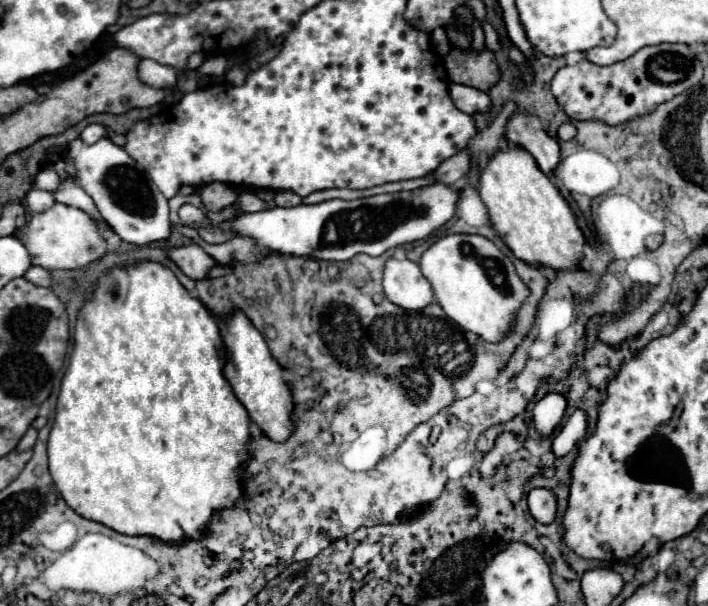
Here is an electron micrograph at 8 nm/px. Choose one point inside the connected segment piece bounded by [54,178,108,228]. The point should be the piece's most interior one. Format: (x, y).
(68, 192)

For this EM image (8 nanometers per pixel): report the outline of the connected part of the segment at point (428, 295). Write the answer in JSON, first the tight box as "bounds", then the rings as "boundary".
{"bounds":[384,258,434,310],"boundary":[[[390,258],[386,262],[386,268],[384,268],[384,292],[386,292],[386,298],[404,308],[404,310],[424,310],[426,306],[430,306],[434,302],[434,290],[430,286],[430,282],[422,276],[420,272],[420,266],[408,258]]]}

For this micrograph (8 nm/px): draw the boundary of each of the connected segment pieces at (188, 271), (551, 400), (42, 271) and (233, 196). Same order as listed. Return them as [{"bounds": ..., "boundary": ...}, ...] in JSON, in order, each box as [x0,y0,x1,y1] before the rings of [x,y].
[{"bounds":[168,242,216,280],"boundary":[[[196,242],[168,248],[168,258],[192,280],[202,280],[208,276],[208,272],[216,266],[210,254],[204,252],[204,248]]]},{"bounds":[534,394,566,436],"boundary":[[[548,394],[534,406],[534,424],[540,436],[552,434],[552,430],[560,424],[566,410],[566,400],[560,394]]]},{"bounds":[24,266,54,286],"boundary":[[[32,266],[32,268],[24,274],[24,278],[30,280],[32,284],[36,284],[36,286],[54,286],[52,274],[50,274],[46,268],[40,268],[40,266]]]},{"bounds":[200,182,238,212],"boundary":[[[212,182],[212,184],[202,186],[200,196],[202,196],[204,206],[210,212],[220,212],[238,200],[238,194],[232,190],[232,186],[222,184],[222,182]]]}]

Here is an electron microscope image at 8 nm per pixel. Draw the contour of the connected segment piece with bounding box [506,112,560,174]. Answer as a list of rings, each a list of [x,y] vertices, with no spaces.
[[[518,112],[506,126],[506,138],[510,144],[526,150],[544,174],[552,174],[560,164],[560,148],[556,138],[544,130],[536,130],[526,112]]]

